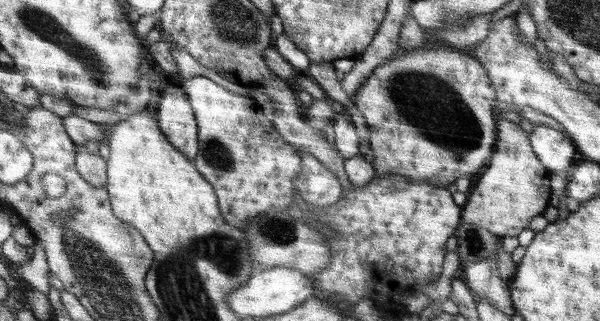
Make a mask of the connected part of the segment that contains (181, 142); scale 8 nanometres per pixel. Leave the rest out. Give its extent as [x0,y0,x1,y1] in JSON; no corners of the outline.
[154,84,198,160]

